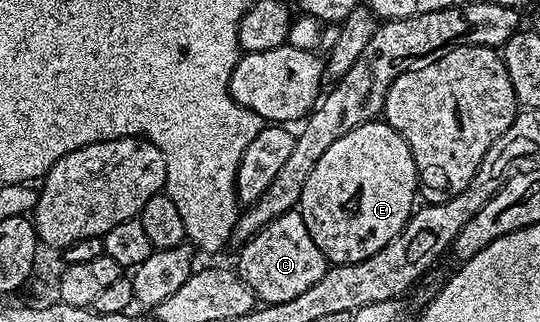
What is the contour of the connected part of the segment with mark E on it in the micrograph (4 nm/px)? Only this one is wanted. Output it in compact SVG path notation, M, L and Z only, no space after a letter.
M373 122L350 130L350 134L342 134L342 138L318 158L318 166L314 166L310 178L306 178L298 211L306 222L306 230L310 230L310 238L314 238L314 246L322 250L329 265L353 264L370 258L370 254L378 254L386 242L393 240L412 217L417 200L416 163L410 146L387 122Z

